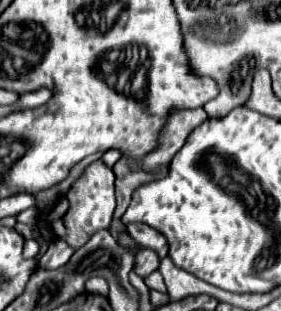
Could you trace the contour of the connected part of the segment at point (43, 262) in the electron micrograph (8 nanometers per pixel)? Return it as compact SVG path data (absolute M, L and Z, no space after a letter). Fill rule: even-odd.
M56 239L48 245L48 251L40 257L38 265L44 269L60 269L62 265L68 263L72 253L74 253L74 249L70 245L62 243L62 239Z

